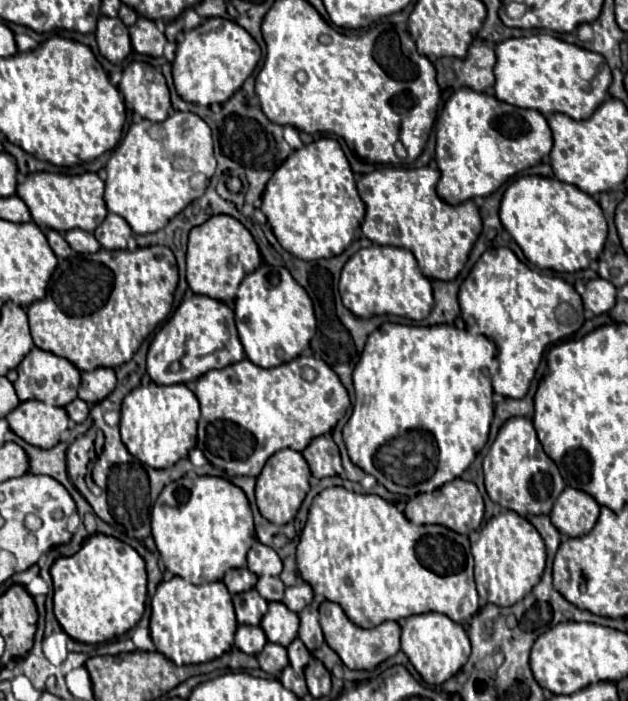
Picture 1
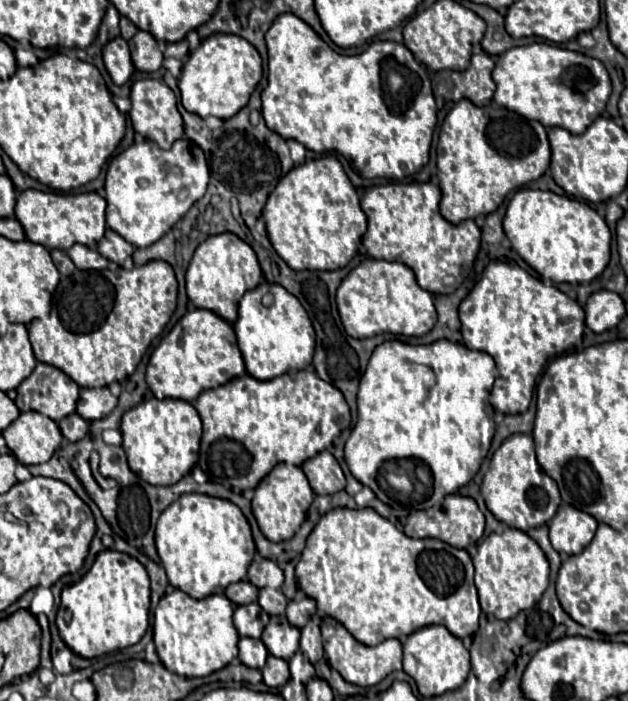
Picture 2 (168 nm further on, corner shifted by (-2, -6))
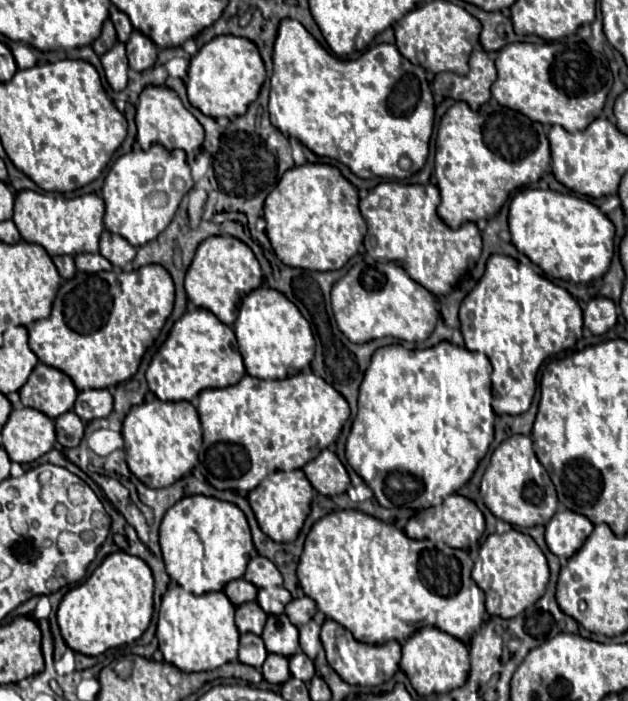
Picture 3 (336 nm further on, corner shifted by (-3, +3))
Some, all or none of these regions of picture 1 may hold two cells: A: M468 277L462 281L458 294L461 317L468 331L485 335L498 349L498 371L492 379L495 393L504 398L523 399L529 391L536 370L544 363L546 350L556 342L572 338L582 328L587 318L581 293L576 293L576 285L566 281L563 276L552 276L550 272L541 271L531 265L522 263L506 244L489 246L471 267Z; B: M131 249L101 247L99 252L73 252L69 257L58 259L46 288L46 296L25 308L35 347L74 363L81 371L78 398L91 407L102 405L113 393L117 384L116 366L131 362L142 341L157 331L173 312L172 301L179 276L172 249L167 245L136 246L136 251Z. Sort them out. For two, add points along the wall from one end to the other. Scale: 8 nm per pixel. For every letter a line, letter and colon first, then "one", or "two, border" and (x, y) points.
A: one
B: two, border (114, 368), (97, 366), (91, 370), (81, 372)

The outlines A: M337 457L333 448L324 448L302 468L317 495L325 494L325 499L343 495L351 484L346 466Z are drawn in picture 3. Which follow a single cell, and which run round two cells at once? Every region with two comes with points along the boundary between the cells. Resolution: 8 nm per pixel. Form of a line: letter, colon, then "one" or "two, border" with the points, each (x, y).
A: one

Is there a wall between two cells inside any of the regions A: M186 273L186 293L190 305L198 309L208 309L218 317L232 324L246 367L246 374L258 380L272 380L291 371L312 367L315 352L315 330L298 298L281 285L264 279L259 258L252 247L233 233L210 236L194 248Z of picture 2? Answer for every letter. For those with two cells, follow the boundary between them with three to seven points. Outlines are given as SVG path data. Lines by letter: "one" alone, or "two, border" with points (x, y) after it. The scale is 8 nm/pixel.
A: two, border (264, 279), (241, 297), (238, 302), (236, 320), (232, 324)

